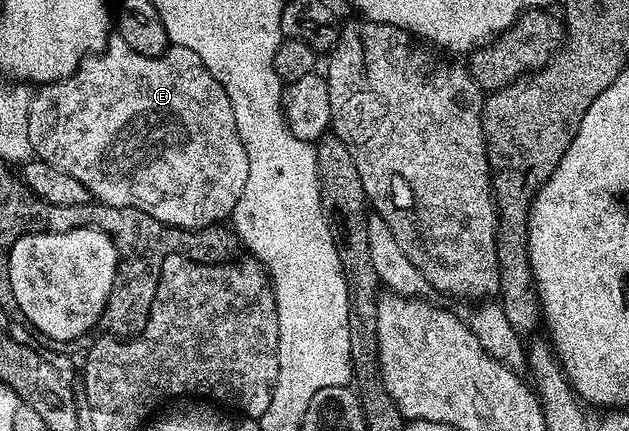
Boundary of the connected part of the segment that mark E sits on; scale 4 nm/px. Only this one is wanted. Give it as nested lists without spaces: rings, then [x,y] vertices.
[[[116,35],[110,36],[105,49],[97,55],[87,57],[80,68],[65,81],[48,81],[33,90],[28,107],[28,139],[37,160],[52,163],[52,167],[68,171],[72,179],[80,179],[95,202],[112,207],[136,207],[136,211],[144,211],[152,215],[152,219],[160,219],[160,223],[181,229],[203,229],[225,222],[233,214],[240,195],[244,195],[244,183],[248,183],[248,151],[244,151],[244,143],[240,143],[240,131],[236,131],[236,115],[232,111],[232,103],[212,71],[200,63],[200,55],[179,45],[171,45],[160,57],[145,57],[132,51],[124,39]]]

